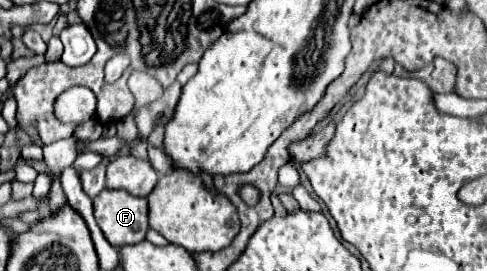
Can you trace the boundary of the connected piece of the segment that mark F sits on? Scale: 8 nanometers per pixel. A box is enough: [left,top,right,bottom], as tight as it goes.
[94,189,148,245]

